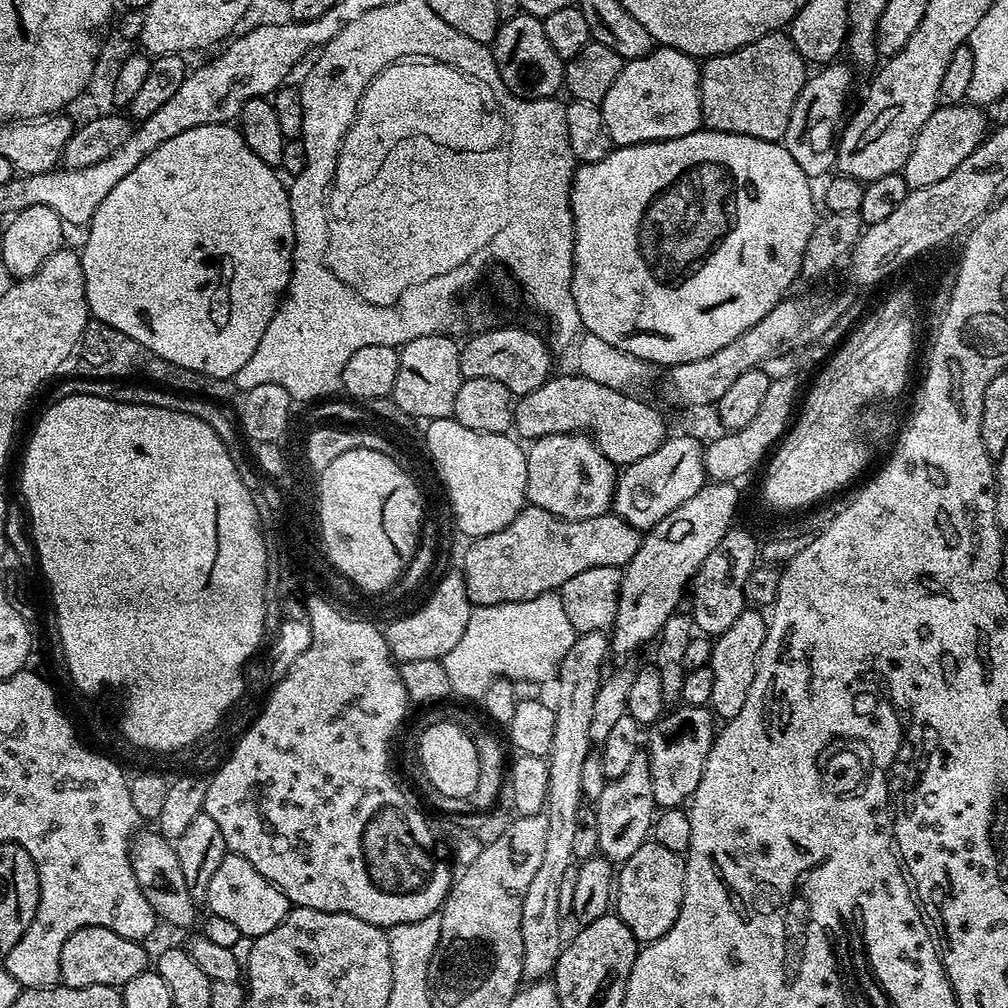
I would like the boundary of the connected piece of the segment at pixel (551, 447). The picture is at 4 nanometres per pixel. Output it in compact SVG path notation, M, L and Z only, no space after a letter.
M563 432L550 434L527 445L526 451L526 494L527 503L534 508L541 508L563 520L585 520L595 516L603 516L612 507L612 495L616 489L617 465L611 464L591 435L579 432Z

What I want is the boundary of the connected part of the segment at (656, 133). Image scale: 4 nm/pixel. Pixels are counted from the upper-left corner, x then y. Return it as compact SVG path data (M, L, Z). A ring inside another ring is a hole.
M663 46L653 47L642 58L627 61L618 78L614 78L614 86L606 90L606 98L599 103L604 128L610 134L613 145L658 142L701 131L704 115L700 109L700 69L697 57Z

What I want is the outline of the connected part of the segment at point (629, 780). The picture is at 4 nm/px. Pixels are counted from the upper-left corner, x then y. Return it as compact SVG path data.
M640 751L624 773L605 783L602 798L594 801L594 808L596 808L594 825L598 832L599 855L614 866L625 864L630 854L638 850L638 846L649 843L658 805L652 793L651 762L647 751Z

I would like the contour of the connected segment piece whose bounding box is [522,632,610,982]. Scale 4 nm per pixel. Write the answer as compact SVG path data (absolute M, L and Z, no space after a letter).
M608 632L579 633L566 658L562 658L559 673L554 680L556 725L552 750L546 757L550 774L546 805L546 854L526 889L526 898L522 898L522 974L528 982L543 981L555 973L560 949L566 943L566 935L560 929L562 913L558 906L558 890L562 886L562 878L566 878L566 870L574 867L573 839L582 825L582 766L594 748L590 738L590 717L594 714L594 700L598 698L598 690L606 675L604 663L608 656Z

